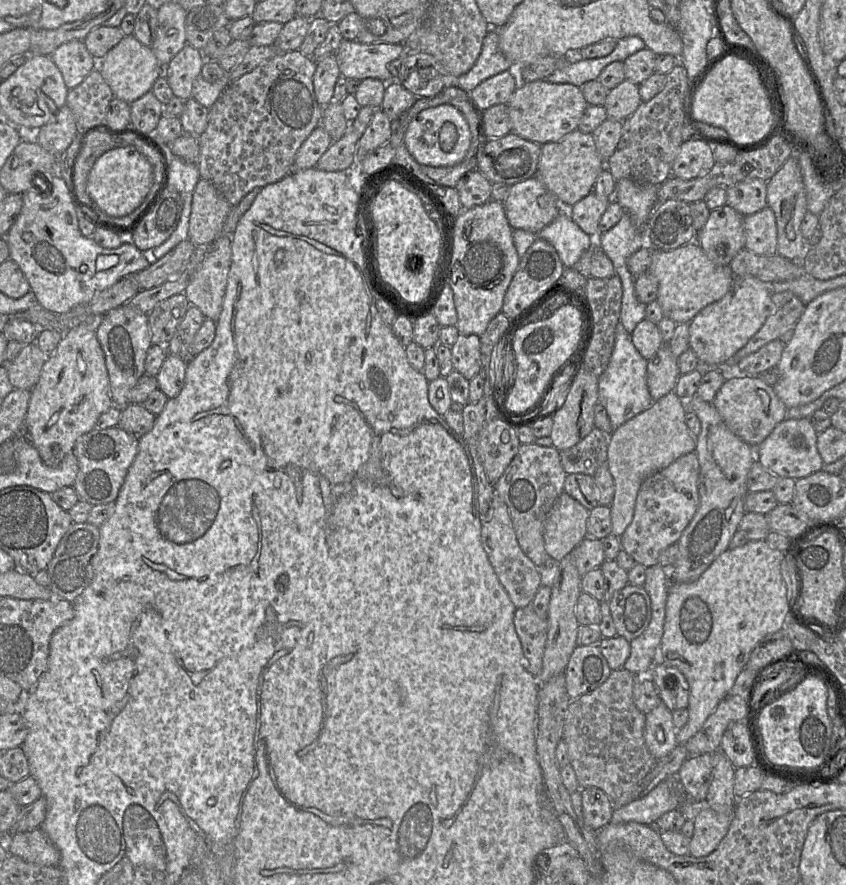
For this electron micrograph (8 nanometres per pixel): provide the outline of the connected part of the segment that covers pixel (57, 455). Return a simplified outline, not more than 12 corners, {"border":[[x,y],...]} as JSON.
{"border":[[94,327],[61,333],[26,438],[58,467],[114,405]]}

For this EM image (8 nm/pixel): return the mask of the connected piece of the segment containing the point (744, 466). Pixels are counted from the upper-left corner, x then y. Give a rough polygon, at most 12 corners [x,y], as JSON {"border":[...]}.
{"border":[[695,395],[699,506],[671,583],[694,582],[729,549],[755,449]]}

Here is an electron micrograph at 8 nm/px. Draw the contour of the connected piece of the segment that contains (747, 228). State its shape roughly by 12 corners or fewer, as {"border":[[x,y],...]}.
{"border":[[773,210],[744,216],[745,247],[755,254],[777,253]]}

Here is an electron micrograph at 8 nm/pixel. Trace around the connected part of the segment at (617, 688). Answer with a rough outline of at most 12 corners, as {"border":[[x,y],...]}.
{"border":[[612,670],[570,702],[564,724],[580,788],[614,809],[642,796],[658,761],[634,704]]}

